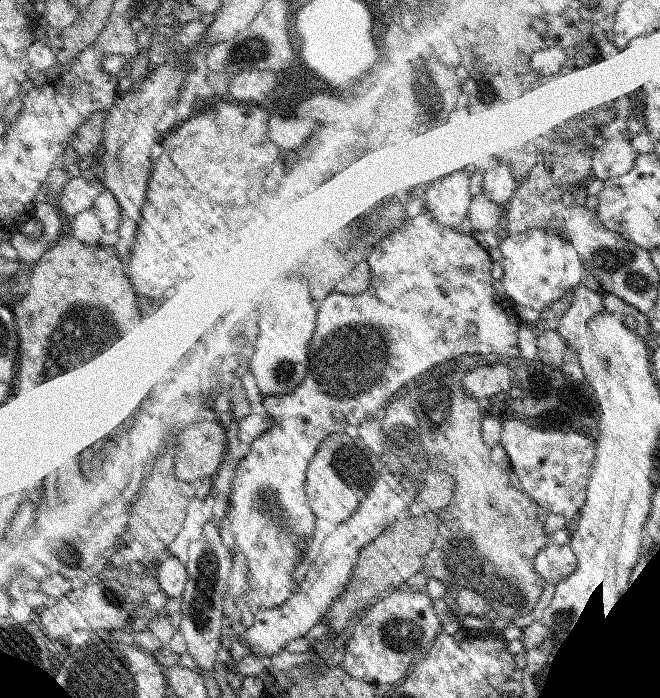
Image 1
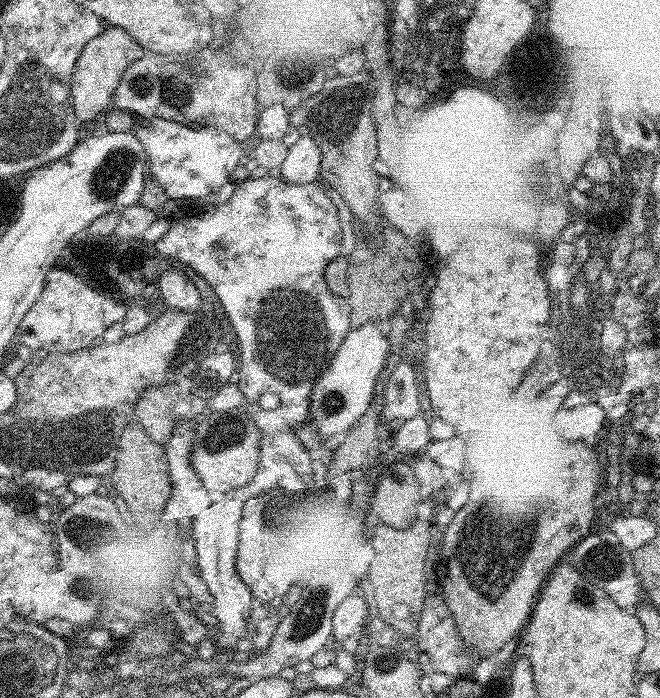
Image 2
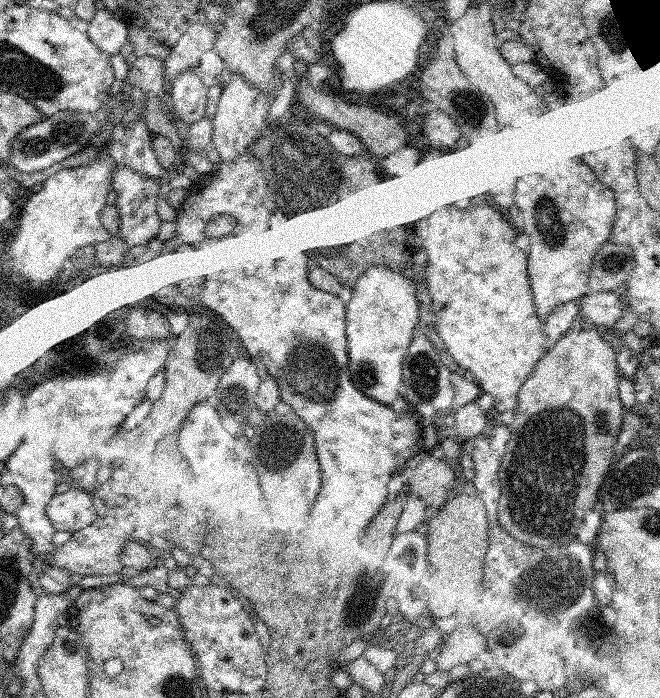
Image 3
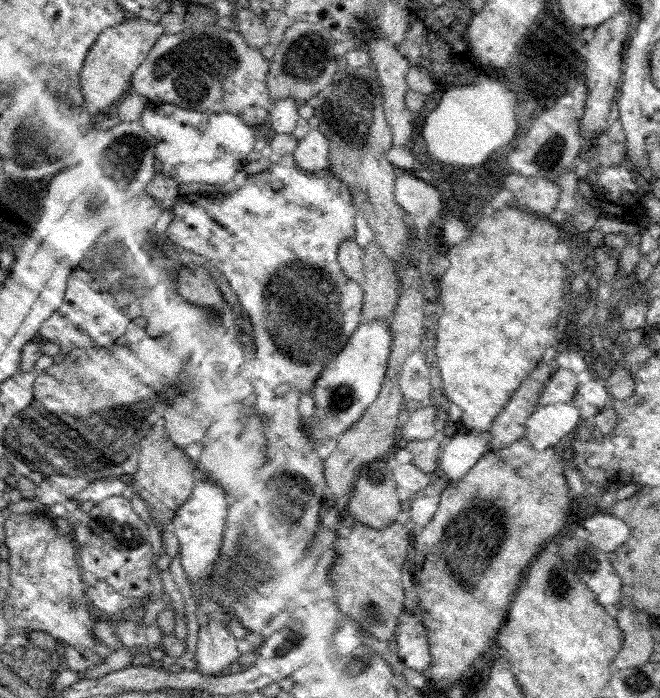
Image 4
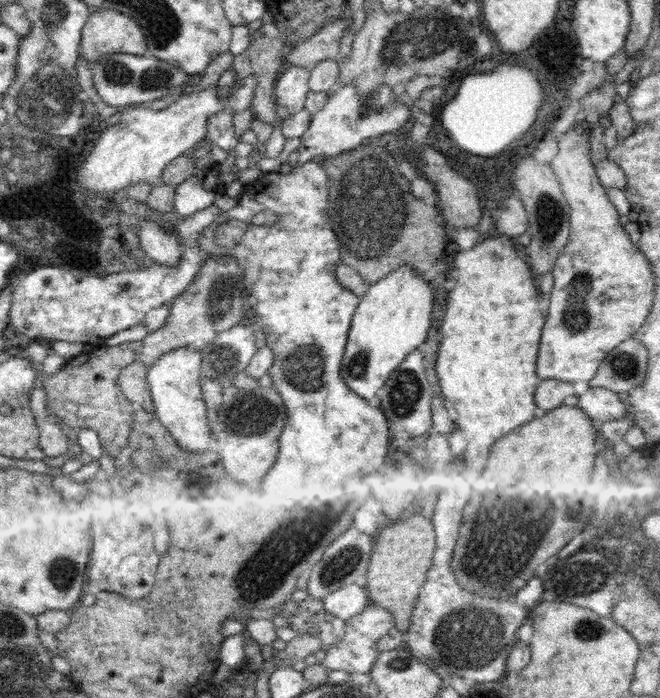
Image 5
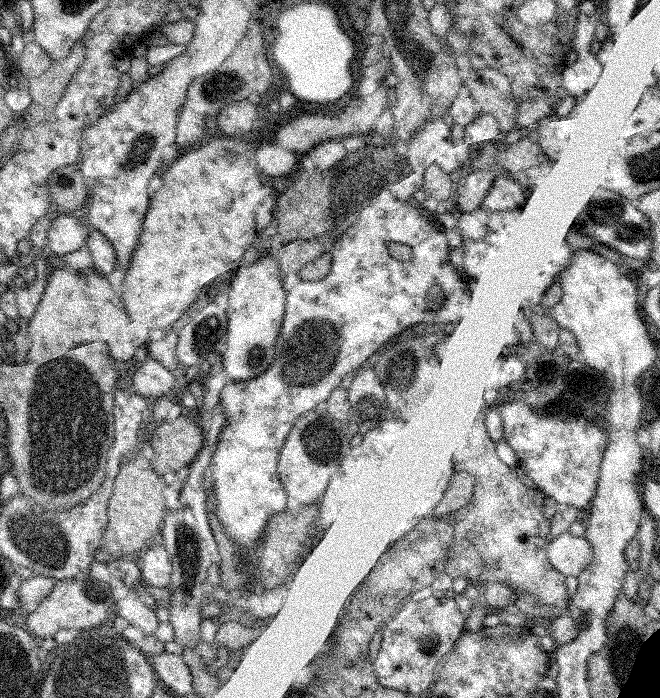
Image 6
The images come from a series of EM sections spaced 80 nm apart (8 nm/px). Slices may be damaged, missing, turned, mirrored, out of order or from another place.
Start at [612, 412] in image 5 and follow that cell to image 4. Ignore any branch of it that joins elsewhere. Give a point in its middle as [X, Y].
[593, 397]

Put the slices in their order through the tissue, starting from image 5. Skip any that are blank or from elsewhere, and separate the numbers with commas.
5, 3, 6, 1, 2, 4

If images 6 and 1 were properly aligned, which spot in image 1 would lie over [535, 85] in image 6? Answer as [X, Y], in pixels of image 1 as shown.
[562, 165]

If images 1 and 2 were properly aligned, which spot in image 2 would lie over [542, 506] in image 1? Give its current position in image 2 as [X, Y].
[48, 353]

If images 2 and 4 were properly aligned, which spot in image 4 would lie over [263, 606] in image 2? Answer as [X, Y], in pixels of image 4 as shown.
[250, 620]

